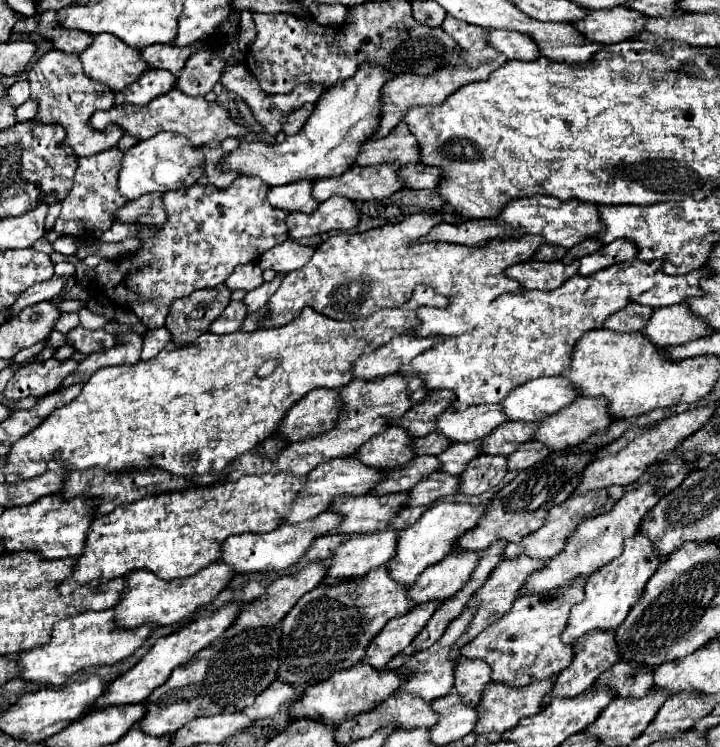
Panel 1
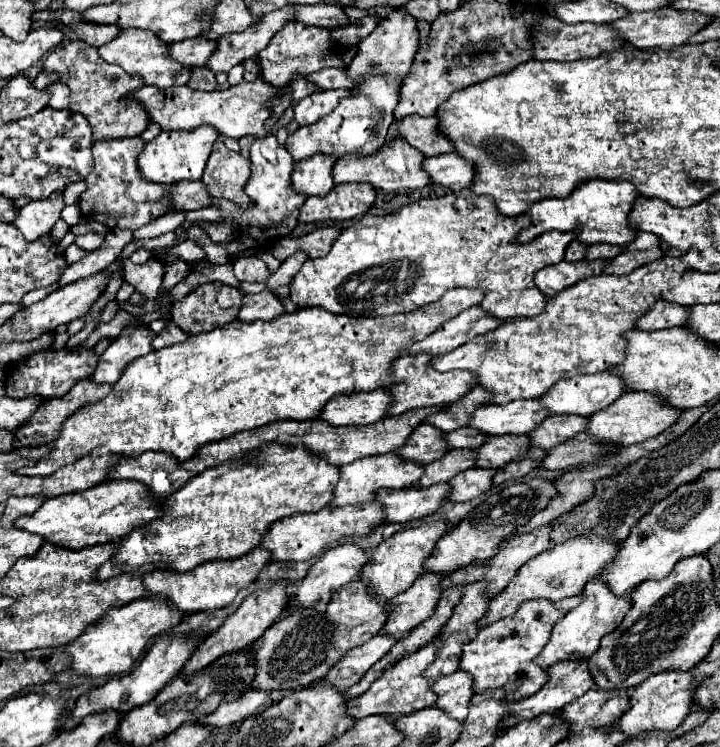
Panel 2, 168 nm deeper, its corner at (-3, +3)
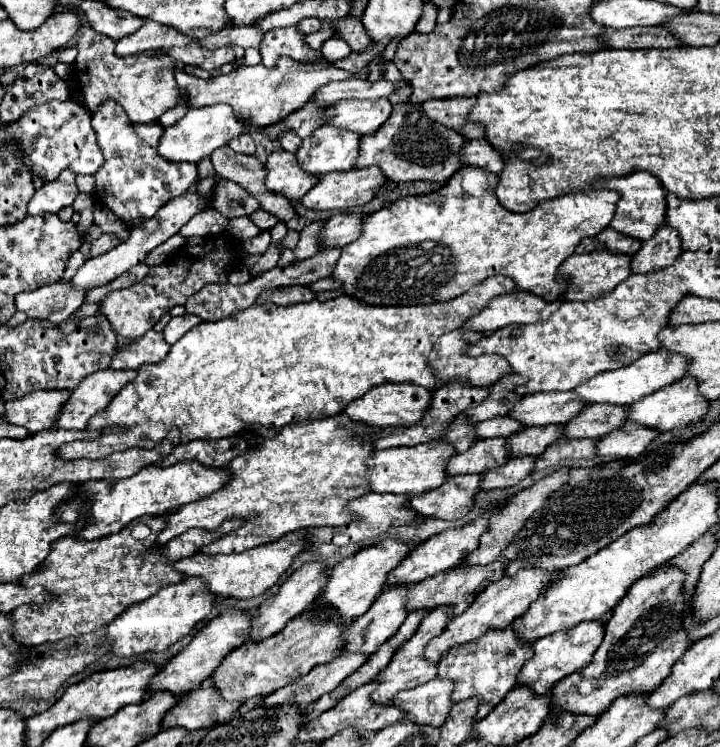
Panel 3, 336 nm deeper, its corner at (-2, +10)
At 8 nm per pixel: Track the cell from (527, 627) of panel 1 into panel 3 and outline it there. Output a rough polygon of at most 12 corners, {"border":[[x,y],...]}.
{"border":[[512,627],[456,645],[438,663],[452,701],[478,697],[484,719],[508,691],[530,645]]}

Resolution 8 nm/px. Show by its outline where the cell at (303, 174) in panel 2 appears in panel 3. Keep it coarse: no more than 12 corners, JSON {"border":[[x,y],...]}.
{"border":[[322,125],[302,141],[298,165],[318,177],[348,171],[358,133]]}

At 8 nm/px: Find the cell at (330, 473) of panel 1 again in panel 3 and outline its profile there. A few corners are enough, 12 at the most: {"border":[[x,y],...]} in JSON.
{"border":[[442,439],[376,451],[370,491],[416,495],[448,479]]}

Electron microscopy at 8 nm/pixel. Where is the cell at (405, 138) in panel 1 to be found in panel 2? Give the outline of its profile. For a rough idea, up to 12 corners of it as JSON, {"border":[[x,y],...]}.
{"border":[[407,116],[389,128],[387,144],[407,140],[423,156],[451,152],[433,116]]}

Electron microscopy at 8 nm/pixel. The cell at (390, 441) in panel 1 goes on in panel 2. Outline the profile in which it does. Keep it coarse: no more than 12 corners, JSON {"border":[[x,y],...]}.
{"border":[[423,422],[397,456],[417,464],[447,452],[443,432]]}

